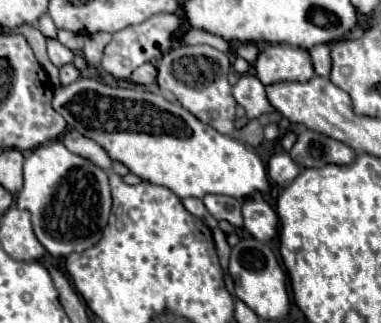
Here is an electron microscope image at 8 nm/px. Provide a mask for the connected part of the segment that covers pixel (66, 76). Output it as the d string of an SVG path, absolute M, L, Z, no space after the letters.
M67 64L67 66L63 66L59 70L59 82L61 82L61 86L67 86L67 84L75 82L77 78L79 78L79 70L73 64Z

